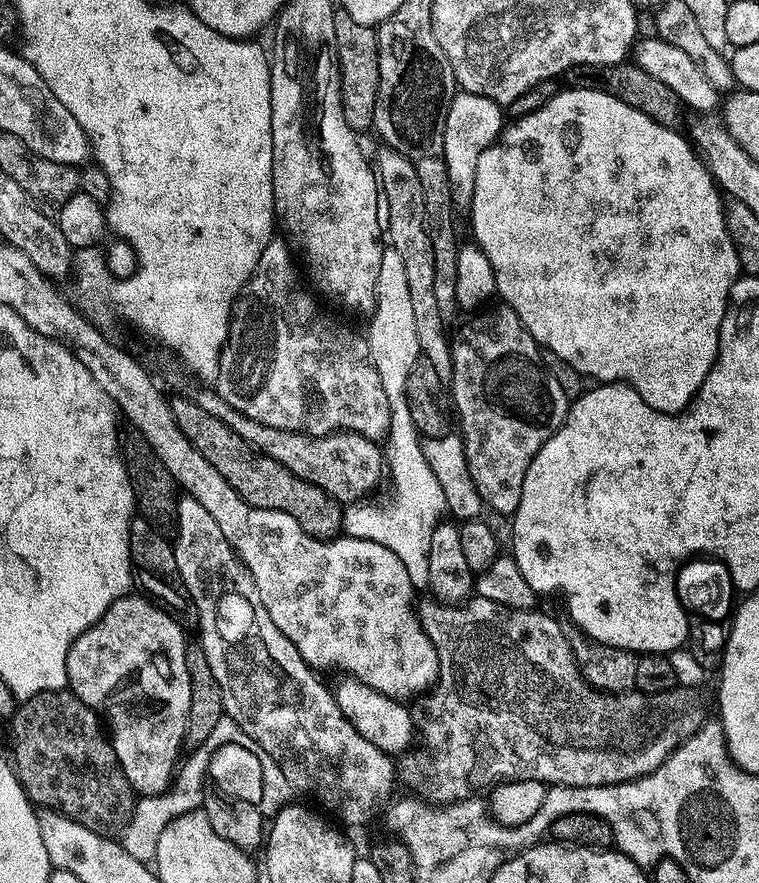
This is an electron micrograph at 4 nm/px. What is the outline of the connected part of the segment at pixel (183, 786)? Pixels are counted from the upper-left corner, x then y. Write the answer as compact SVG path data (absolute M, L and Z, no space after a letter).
M225 714L222 719L218 720L214 726L213 732L206 738L206 742L202 746L193 749L183 759L173 775L172 782L168 785L168 789L156 796L143 796L137 799L133 805L132 816L127 822L120 835L120 841L123 849L126 850L132 858L137 858L138 861L150 862L153 861L157 854L157 841L160 833L163 832L166 825L176 817L199 809L206 795L204 784L206 782L206 774L208 768L212 764L212 756L219 748L228 744L240 744L243 748L252 748L252 740L238 726L233 719L230 719Z

